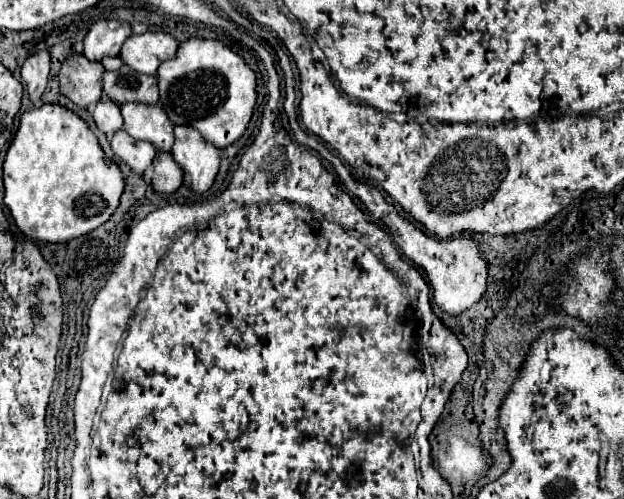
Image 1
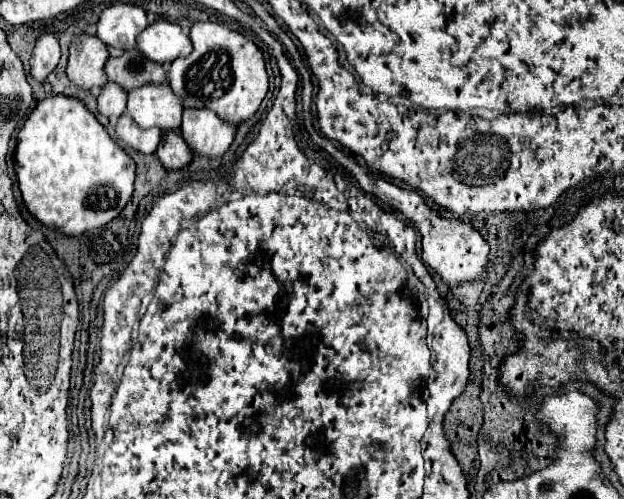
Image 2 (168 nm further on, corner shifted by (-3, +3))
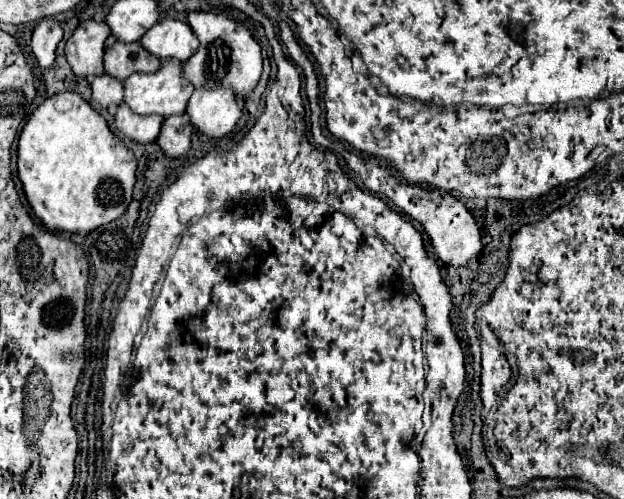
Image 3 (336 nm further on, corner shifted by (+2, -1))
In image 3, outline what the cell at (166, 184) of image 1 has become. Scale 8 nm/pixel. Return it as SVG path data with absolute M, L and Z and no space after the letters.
M170 116L164 120L156 144L162 148L166 158L180 158L190 150L190 136L192 126L188 116Z

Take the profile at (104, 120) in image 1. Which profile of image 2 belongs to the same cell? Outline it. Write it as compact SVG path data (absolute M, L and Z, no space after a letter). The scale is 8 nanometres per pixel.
M107 82L101 88L101 94L97 96L99 112L107 118L119 118L125 112L125 104L127 104L127 92L115 82Z

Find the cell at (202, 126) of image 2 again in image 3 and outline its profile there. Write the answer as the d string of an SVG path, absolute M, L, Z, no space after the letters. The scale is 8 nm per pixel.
M196 90L188 100L186 114L192 120L194 132L212 140L226 136L238 122L242 108L228 90Z

